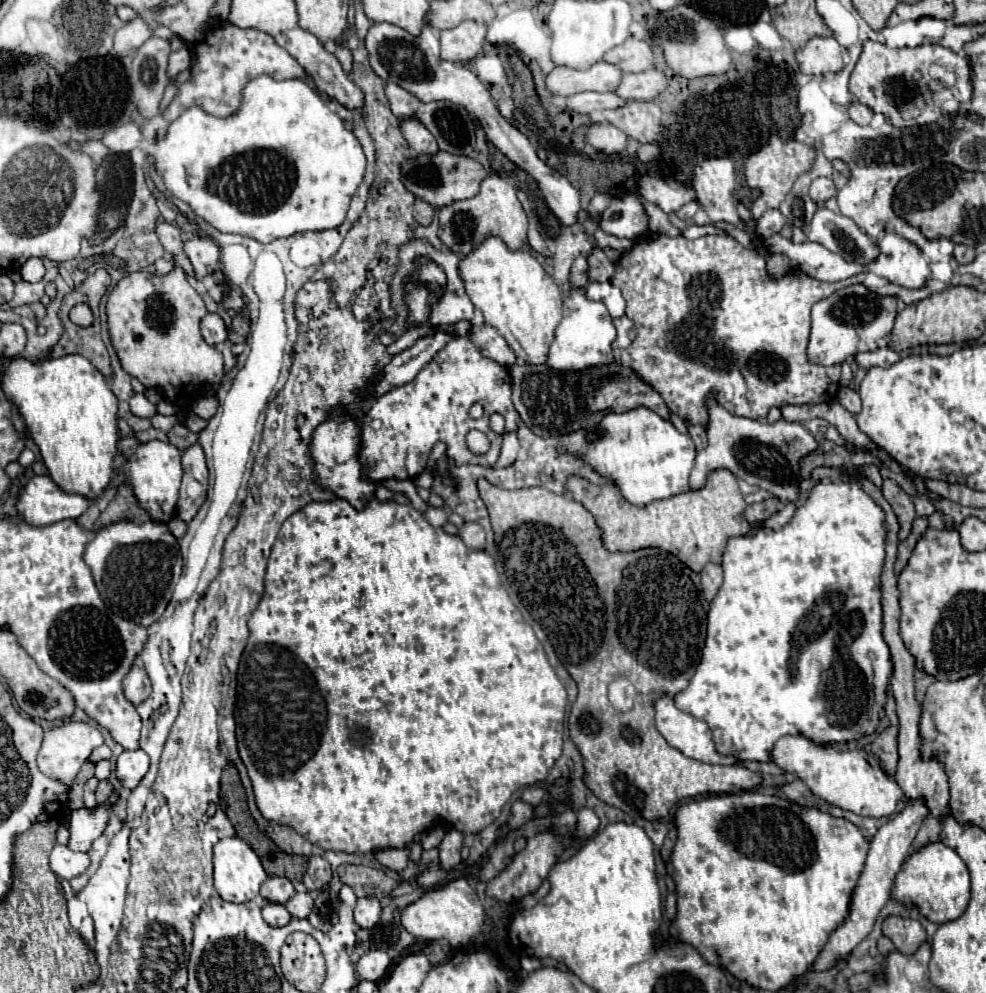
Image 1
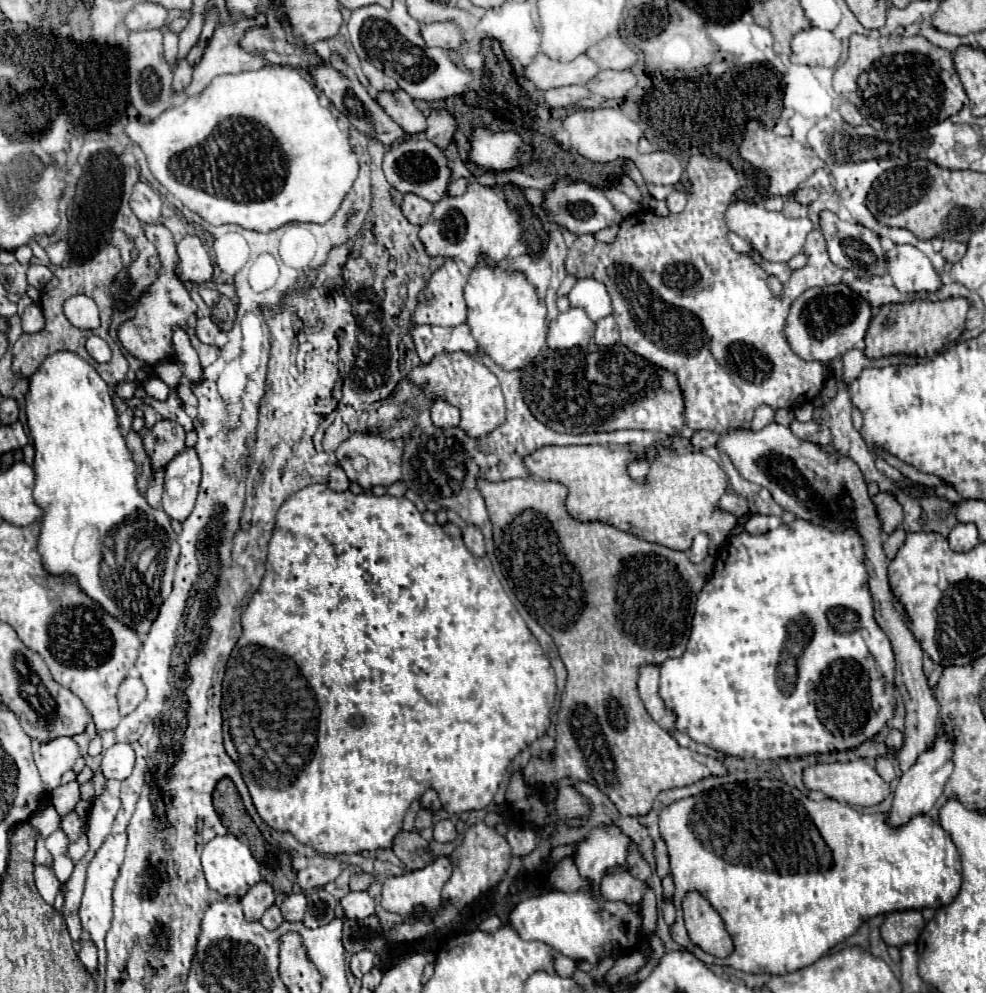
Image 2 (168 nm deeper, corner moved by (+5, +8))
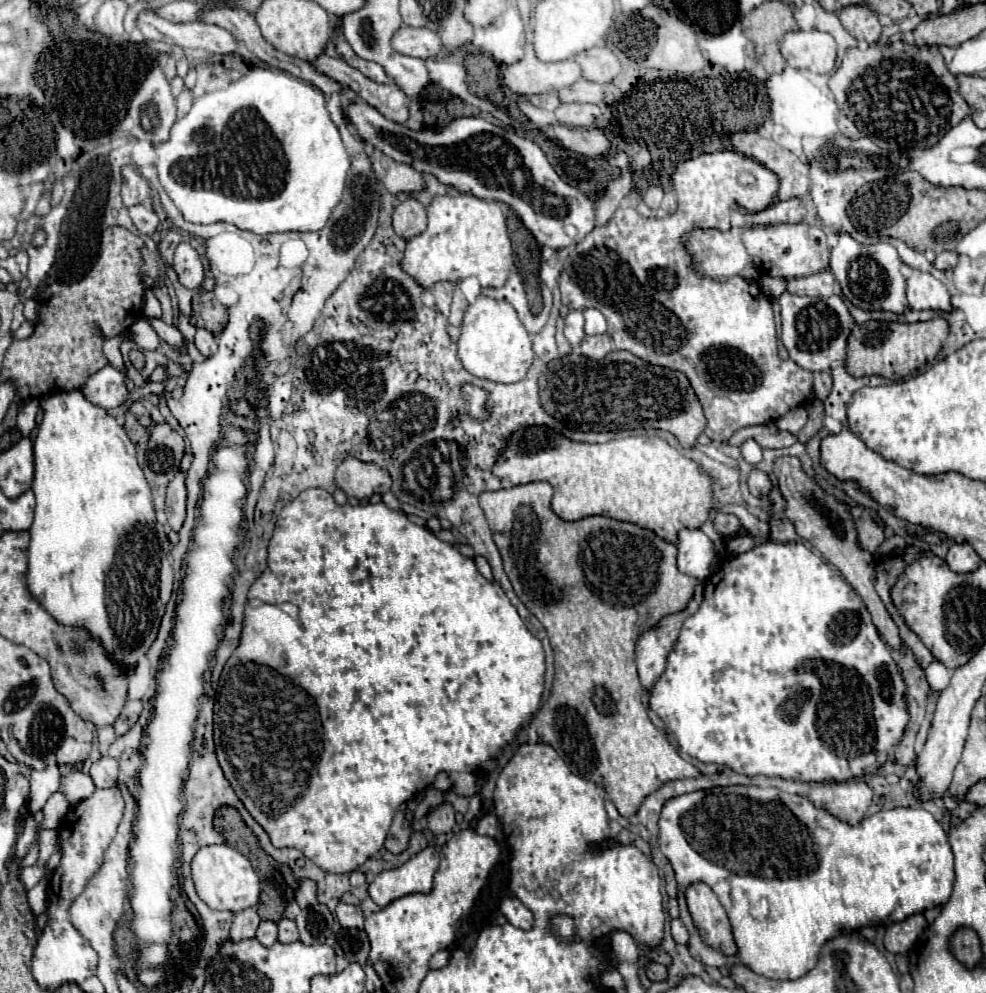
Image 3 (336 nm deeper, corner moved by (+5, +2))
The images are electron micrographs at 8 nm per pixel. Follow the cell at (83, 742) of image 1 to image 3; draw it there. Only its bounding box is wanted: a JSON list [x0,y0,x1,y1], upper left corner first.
[29,764,61,812]

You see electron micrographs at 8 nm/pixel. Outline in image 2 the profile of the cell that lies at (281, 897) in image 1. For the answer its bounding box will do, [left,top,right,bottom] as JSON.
[241,882,275,920]

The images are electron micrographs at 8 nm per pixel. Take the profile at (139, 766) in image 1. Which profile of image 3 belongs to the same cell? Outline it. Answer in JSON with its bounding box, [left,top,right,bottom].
[91,756,119,788]

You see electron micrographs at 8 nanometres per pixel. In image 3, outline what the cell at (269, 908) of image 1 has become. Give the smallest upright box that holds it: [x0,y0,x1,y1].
[257,920,277,946]

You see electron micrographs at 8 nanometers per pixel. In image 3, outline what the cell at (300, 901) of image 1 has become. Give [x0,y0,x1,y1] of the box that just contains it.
[277,918,299,942]

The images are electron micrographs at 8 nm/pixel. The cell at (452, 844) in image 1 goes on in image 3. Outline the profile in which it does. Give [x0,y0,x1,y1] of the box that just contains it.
[427,804,455,834]

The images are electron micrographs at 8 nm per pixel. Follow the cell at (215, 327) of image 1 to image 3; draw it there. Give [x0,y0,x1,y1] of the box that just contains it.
[195,328,217,356]

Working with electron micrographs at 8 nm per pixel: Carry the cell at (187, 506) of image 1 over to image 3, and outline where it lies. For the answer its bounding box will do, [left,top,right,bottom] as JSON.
[165,470,187,532]

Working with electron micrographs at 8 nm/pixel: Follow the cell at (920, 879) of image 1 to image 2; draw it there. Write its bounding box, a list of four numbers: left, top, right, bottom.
[659,780,961,974]

